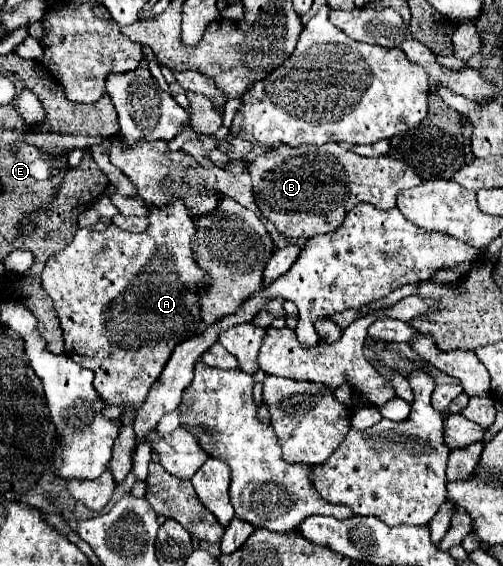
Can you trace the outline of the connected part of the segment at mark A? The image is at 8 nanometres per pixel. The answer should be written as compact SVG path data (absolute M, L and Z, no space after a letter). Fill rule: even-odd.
M175 199L165 207L151 207L149 203L147 207L149 207L147 231L129 233L117 229L117 225L109 225L103 233L77 229L73 243L69 243L69 247L53 255L41 273L43 289L55 301L55 309L61 319L65 355L71 357L77 365L91 369L95 373L93 387L105 401L105 405L123 407L121 431L119 437L115 439L113 457L109 461L109 469L117 483L121 483L131 469L131 451L135 443L133 433L135 411L145 401L153 381L159 379L175 345L179 345L185 337L195 335L201 323L197 285L205 273L197 267L191 255L189 245L195 231L187 207L185 203L181 203L181 199Z

